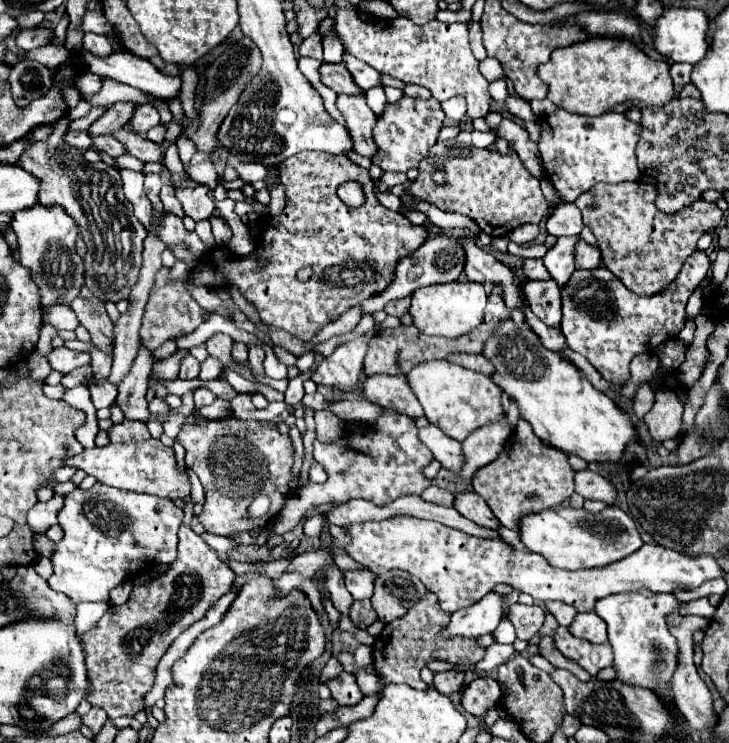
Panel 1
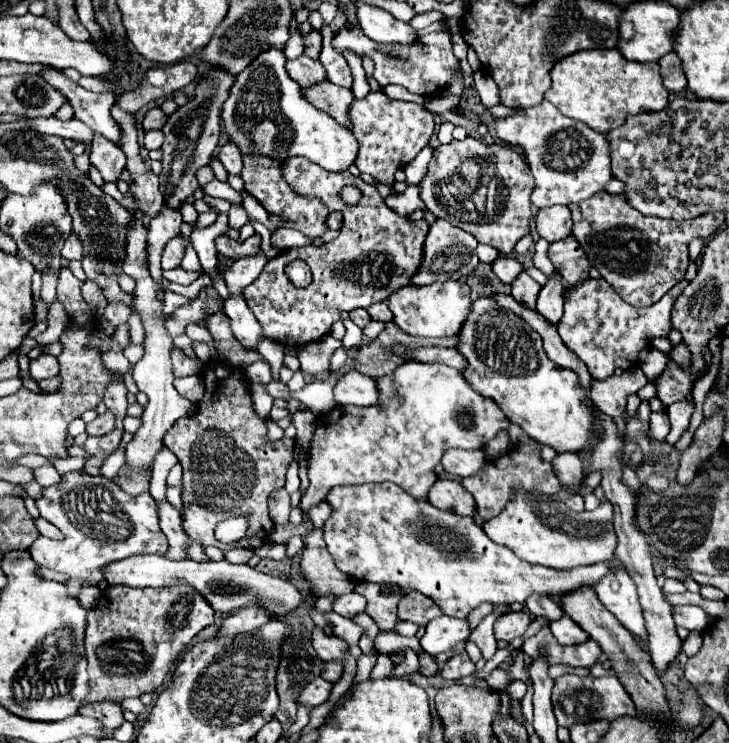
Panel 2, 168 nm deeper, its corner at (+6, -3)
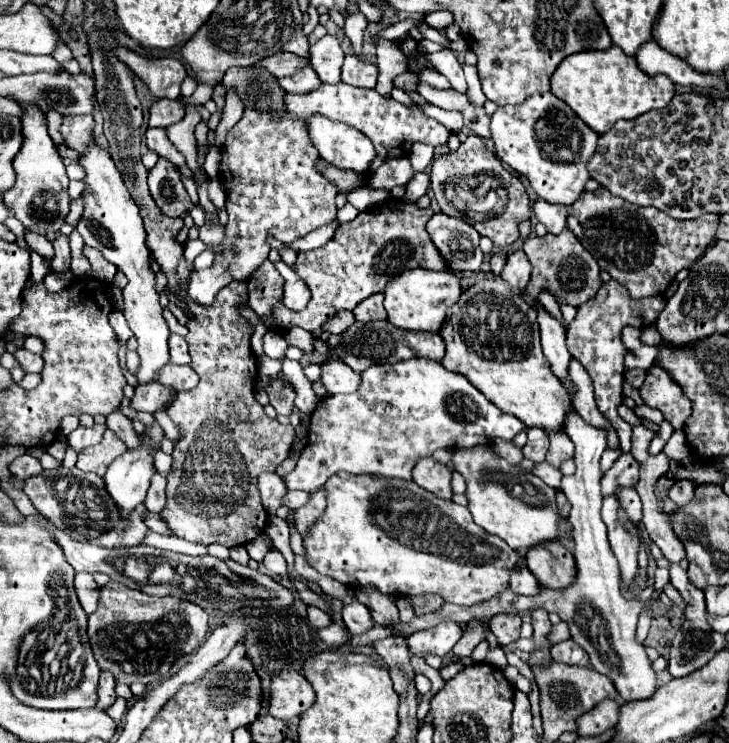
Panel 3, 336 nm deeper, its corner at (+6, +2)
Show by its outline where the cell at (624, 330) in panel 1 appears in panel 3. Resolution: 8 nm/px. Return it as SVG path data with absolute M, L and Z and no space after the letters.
M610 279L608 283L604 283L600 287L600 291L594 299L590 299L588 303L578 307L576 319L566 329L568 351L590 373L592 383L594 383L596 405L598 405L600 413L614 427L624 453L630 451L632 427L626 421L622 421L620 415L618 415L618 405L622 401L622 379L624 379L624 363L622 361L624 361L624 355L626 355L626 347L620 341L620 331L626 325L632 325L632 327L652 325L658 319L658 315L662 313L662 309L664 309L664 297L632 299L632 297L628 297L628 293L624 291L624 287L618 281Z

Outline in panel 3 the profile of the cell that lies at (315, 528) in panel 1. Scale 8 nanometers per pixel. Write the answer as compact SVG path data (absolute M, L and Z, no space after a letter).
M274 549L274 551L268 551L262 563L264 563L264 567L266 567L274 577L286 575L286 561L284 561L284 557L282 557L280 551L276 551L276 549Z

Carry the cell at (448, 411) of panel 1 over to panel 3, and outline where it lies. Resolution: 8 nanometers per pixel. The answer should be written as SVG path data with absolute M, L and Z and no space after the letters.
M408 359L408 361L400 361L400 363L394 363L394 365L372 365L368 367L362 375L362 381L360 381L360 387L356 393L350 393L350 395L330 395L330 397L324 397L318 407L314 409L312 417L310 417L310 435L308 435L308 445L302 449L302 455L298 457L298 463L294 467L294 471L290 471L288 475L282 477L284 485L286 487L310 487L310 493L316 491L318 487L322 487L326 483L328 477L332 477L334 473L338 471L348 471L348 473L354 473L354 475L384 475L384 477L402 477L402 479L412 479L412 467L414 463L420 459L420 457L428 457L432 455L436 449L458 449L460 447L460 441L462 441L462 447L474 447L474 445L480 445L480 443L492 443L494 439L504 439L504 441L512 441L514 435L518 435L522 429L526 429L522 425L522 421L518 421L516 417L512 415L506 415L502 413L496 405L492 405L486 397L482 397L482 393L460 373L452 373L452 371L446 371L438 361L432 361L432 359Z

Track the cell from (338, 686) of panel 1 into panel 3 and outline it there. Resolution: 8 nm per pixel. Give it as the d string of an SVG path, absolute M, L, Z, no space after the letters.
M280 671L272 673L268 713L282 721L290 721L300 717L314 703L314 689L296 671Z

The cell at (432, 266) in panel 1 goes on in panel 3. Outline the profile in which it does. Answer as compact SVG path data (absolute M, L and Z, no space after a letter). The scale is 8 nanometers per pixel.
M436 213L428 221L428 233L452 271L466 273L480 269L484 257L478 245L480 235L470 223L458 217Z

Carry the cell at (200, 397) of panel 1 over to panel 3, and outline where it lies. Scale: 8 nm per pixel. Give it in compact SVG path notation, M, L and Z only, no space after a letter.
M168 363L158 373L158 383L172 387L174 391L188 391L198 385L198 373L190 365L174 365Z

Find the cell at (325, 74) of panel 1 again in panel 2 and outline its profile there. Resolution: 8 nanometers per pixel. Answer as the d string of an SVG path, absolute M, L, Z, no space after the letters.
M300 56L296 60L288 60L286 70L302 88L316 86L318 82L326 80L326 70L322 70L322 64L318 60L306 58L306 56Z

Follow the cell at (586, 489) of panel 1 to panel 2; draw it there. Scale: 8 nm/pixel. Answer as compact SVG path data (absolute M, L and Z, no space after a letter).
M564 452L564 454L558 454L552 462L554 466L554 472L558 476L558 480L570 488L572 492L578 492L580 490L580 484L584 480L584 468L582 468L582 460L578 454L572 454L572 452Z

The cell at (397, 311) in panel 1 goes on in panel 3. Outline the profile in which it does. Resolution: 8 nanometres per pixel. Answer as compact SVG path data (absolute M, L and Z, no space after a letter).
M374 293L374 297L362 301L362 303L352 311L354 317L356 317L356 321L368 323L368 321L376 321L376 319L386 319L386 311L384 311L382 299L384 299L382 293Z

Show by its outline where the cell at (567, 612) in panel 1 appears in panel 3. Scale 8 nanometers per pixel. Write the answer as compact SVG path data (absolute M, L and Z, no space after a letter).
M518 565L514 573L510 573L510 589L518 595L536 595L538 593L538 579L526 569L526 565Z

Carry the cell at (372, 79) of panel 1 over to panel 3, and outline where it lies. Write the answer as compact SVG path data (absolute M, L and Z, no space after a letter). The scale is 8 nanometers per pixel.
M326 35L318 43L312 45L310 65L322 83L338 83L340 81L342 61L344 61L344 51L334 37Z

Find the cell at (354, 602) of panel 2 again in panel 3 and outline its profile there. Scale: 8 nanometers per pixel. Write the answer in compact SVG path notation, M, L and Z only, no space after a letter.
M350 603L342 609L342 619L352 635L362 635L374 627L370 611L362 603Z

